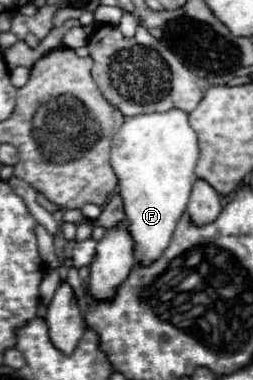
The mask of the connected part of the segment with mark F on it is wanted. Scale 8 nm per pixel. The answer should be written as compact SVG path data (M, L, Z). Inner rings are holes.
M179 108L129 116L115 134L111 166L119 178L119 194L123 196L125 220L135 240L135 256L143 266L157 260L169 246L197 178L197 158L197 134L189 124L189 114Z

